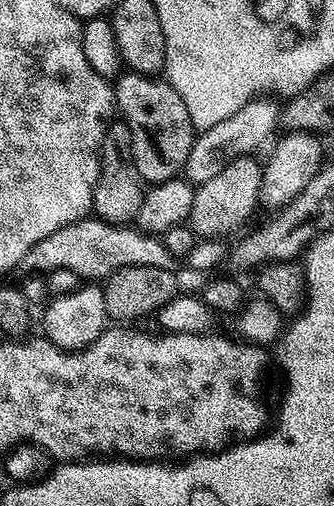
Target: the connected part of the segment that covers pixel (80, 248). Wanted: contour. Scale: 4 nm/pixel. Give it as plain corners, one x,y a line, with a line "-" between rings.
89,215
70,223
54,235
46,235
42,243
34,243
26,251
22,265
33,274
47,275
56,269
69,269
82,279
96,283
117,273
122,267
162,267
175,270
178,257
170,252
159,236
132,225
111,225

